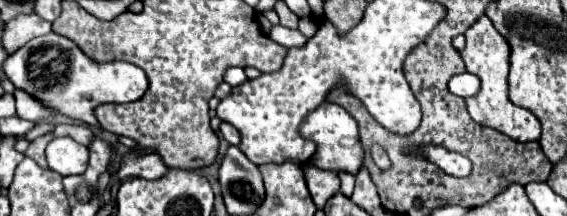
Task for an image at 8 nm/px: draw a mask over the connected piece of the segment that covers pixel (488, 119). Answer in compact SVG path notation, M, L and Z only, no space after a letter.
M481 16L467 32L465 32L465 48L459 52L463 62L465 62L465 70L469 74L475 74L481 80L481 88L475 96L465 98L467 104L467 112L469 116L481 124L481 126L489 126L495 128L503 134L507 134L509 138L517 140L517 142L531 142L531 140L539 140L541 136L541 124L539 120L523 108L517 108L509 96L507 96L507 74L509 74L509 44L505 44L505 40L501 38L501 34L493 28L491 20L487 16Z

